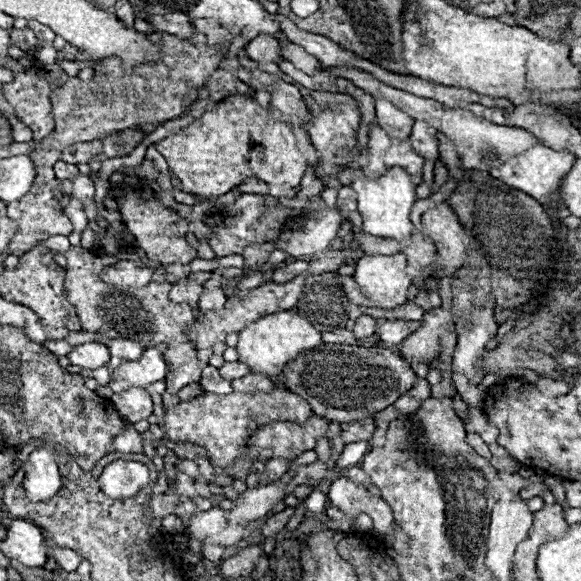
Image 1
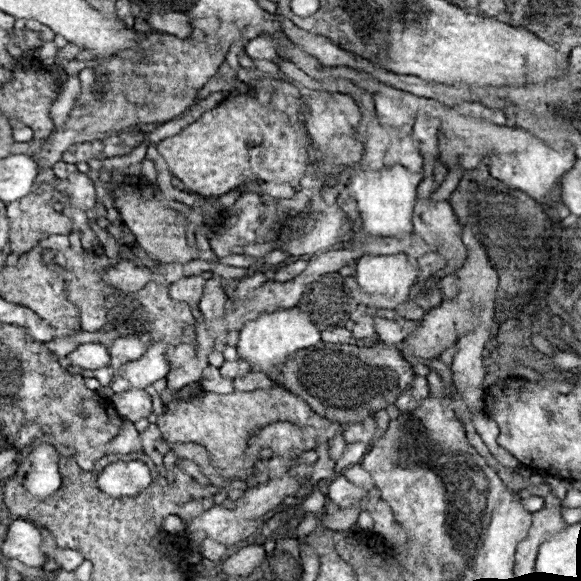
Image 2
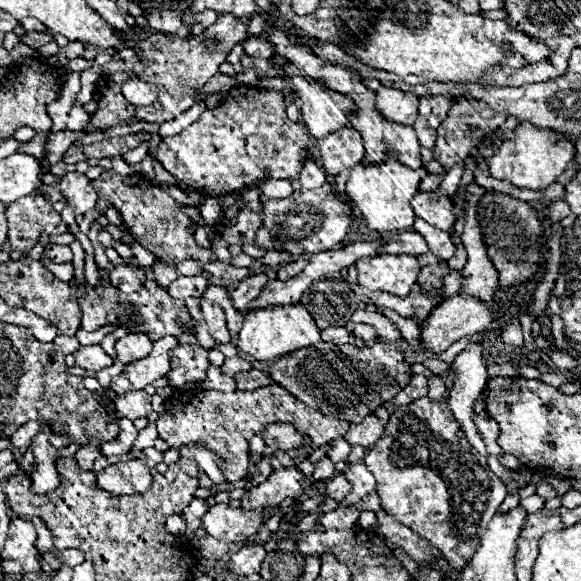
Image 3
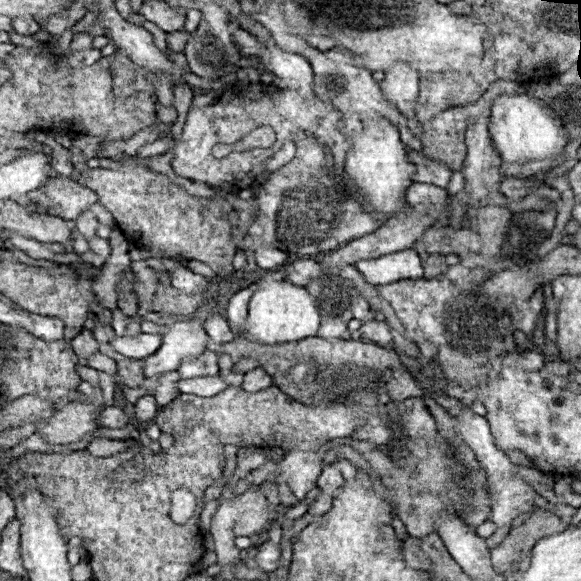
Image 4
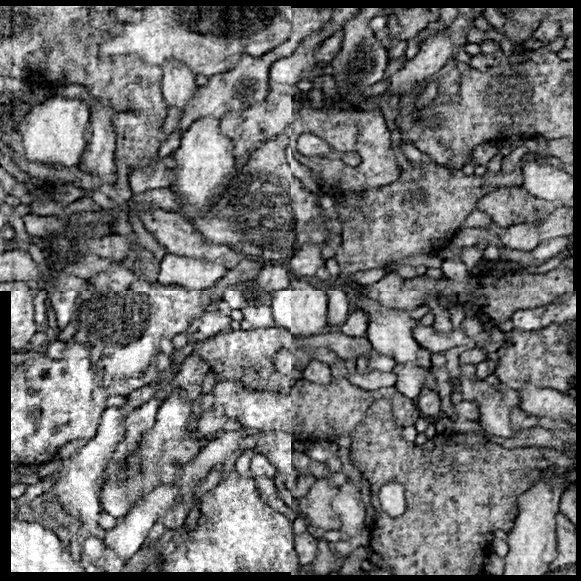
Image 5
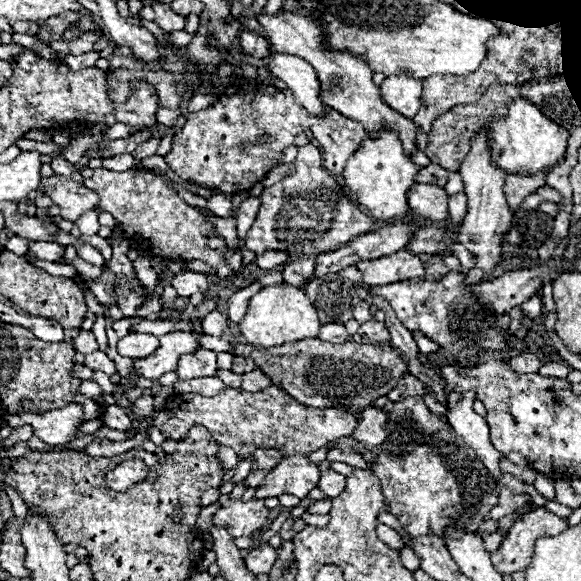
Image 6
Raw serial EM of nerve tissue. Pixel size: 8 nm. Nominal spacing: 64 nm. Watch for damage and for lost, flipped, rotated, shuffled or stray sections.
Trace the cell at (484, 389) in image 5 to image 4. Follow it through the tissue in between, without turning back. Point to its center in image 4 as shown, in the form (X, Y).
(67, 426)

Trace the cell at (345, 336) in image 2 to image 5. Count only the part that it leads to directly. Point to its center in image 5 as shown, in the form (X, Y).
(260, 316)

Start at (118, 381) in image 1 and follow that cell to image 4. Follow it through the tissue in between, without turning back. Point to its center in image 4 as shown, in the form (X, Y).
(188, 339)

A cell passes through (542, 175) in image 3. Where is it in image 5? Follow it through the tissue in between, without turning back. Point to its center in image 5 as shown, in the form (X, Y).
(55, 133)

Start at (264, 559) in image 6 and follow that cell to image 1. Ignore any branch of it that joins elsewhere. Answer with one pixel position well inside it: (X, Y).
(241, 565)

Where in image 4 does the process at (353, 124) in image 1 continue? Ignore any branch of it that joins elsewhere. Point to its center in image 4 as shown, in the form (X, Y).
(283, 65)

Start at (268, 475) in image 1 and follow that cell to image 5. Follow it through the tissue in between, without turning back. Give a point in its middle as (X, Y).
(307, 411)

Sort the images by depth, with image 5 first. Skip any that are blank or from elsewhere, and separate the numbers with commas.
5, 4, 6, 3, 2, 1

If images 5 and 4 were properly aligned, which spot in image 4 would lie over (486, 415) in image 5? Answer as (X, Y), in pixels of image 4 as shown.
(89, 421)

